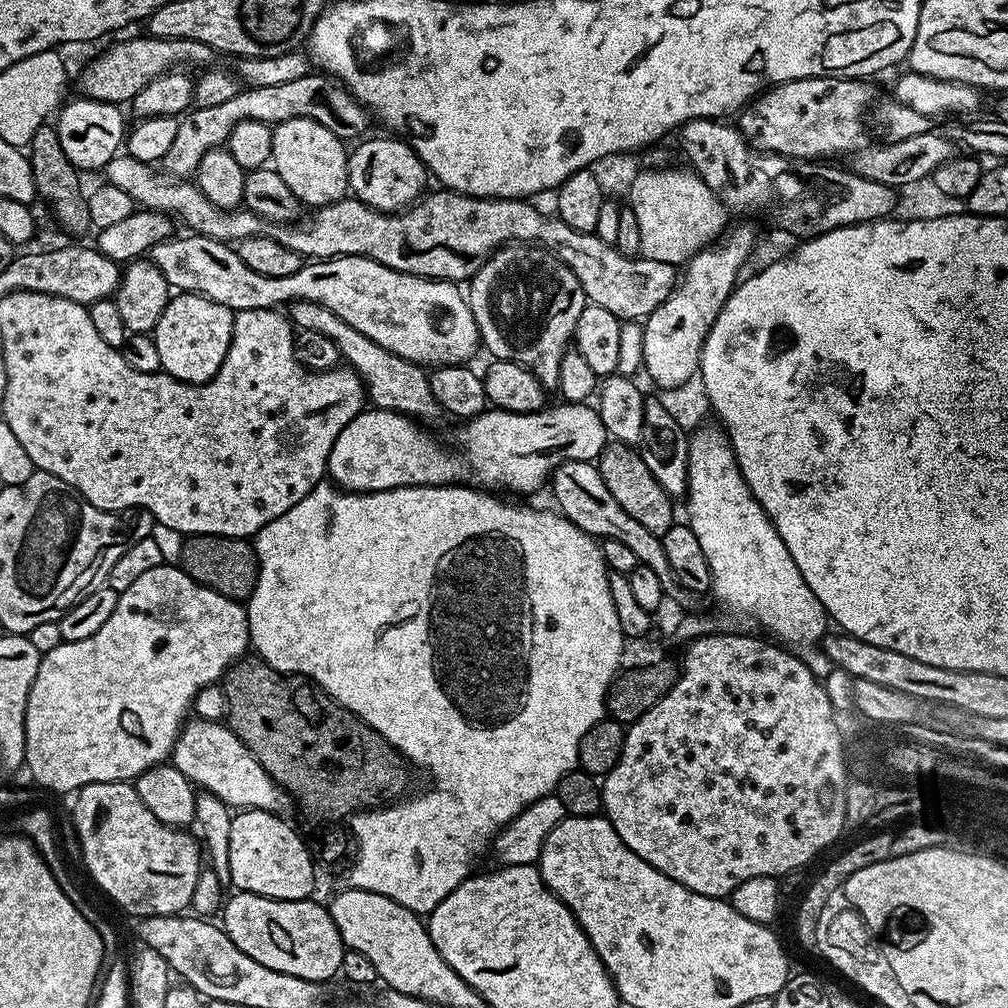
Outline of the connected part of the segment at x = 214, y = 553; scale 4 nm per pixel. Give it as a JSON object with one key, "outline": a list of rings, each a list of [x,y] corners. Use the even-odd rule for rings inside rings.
{"outline":[[[188,536],[180,545],[179,567],[210,590],[241,602],[251,597],[260,573],[255,547],[247,539],[234,536]]]}

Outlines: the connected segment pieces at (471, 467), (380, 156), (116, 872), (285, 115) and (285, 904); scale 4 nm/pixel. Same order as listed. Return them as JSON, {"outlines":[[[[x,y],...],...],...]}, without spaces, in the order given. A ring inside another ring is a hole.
{"outlines":[[[[559,402],[551,408],[545,406],[539,412],[507,412],[501,408],[489,407],[487,410],[478,413],[477,416],[471,417],[467,421],[468,424],[464,428],[464,460],[468,464],[460,464],[460,456],[456,452],[447,452],[440,444],[435,444],[430,437],[424,436],[423,427],[418,426],[417,421],[410,416],[404,416],[401,412],[391,412],[385,408],[375,407],[373,410],[365,410],[359,412],[354,420],[351,420],[346,426],[346,430],[342,430],[336,439],[334,450],[330,450],[330,458],[328,459],[327,475],[330,477],[331,483],[335,484],[337,488],[345,492],[381,492],[382,490],[394,490],[395,488],[406,486],[422,486],[423,484],[456,484],[463,476],[467,476],[467,481],[473,485],[483,486],[488,490],[496,490],[492,488],[509,488],[512,492],[532,492],[535,488],[540,488],[549,483],[552,472],[560,464],[565,464],[568,460],[587,460],[589,462],[595,461],[600,453],[604,451],[606,445],[609,443],[610,437],[606,426],[602,426],[602,418],[599,411],[592,410],[592,412],[580,412],[577,405],[567,402]]],[[[384,136],[378,137],[377,140],[361,139],[355,145],[357,148],[353,147],[349,151],[348,186],[351,195],[363,204],[377,208],[380,212],[399,212],[421,199],[425,191],[426,169],[407,140]]],[[[94,782],[90,786],[80,789],[75,793],[72,804],[72,824],[76,827],[76,836],[80,839],[80,852],[84,855],[84,864],[88,867],[88,872],[92,875],[92,880],[117,904],[120,908],[125,908],[128,912],[133,912],[136,918],[145,916],[175,916],[183,913],[185,909],[192,903],[192,895],[194,894],[194,886],[198,886],[198,878],[202,871],[202,848],[198,843],[195,835],[191,836],[191,831],[171,828],[162,822],[158,822],[158,818],[154,818],[154,814],[150,814],[150,810],[146,810],[146,806],[142,802],[142,798],[138,798],[135,787],[128,782]]],[[[309,74],[294,78],[294,82],[286,82],[282,86],[246,86],[234,98],[221,102],[219,106],[193,107],[179,117],[178,134],[174,137],[170,150],[166,150],[162,161],[162,168],[165,168],[163,171],[172,178],[195,177],[206,152],[227,145],[230,130],[234,130],[238,122],[253,120],[275,126],[290,118],[310,118],[326,126],[326,130],[330,130],[341,140],[352,142],[367,133],[364,131],[368,128],[370,113],[352,97],[341,80],[327,74]]],[[[242,891],[232,895],[222,904],[222,927],[242,954],[250,954],[254,962],[270,966],[270,970],[303,980],[328,982],[332,975],[340,972],[346,945],[323,903],[315,904],[312,898],[271,900],[269,896]]]]}

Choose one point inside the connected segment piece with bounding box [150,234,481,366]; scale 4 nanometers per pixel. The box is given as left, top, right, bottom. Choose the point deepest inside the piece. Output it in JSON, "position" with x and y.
{"position":[429,322]}

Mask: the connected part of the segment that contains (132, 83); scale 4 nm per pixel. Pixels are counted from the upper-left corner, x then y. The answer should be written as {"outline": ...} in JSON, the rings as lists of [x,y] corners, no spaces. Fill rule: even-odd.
{"outline":[[[141,34],[141,36],[134,37],[133,40],[124,40],[121,44],[116,44],[113,48],[106,49],[101,56],[93,58],[92,64],[86,65],[81,70],[80,80],[84,83],[83,95],[90,100],[101,100],[107,104],[124,106],[136,97],[138,90],[142,90],[142,86],[154,82],[154,78],[179,69],[181,66],[188,66],[184,64],[211,65],[213,63],[212,56],[214,57],[214,49],[197,40],[163,40],[161,36]]]}

